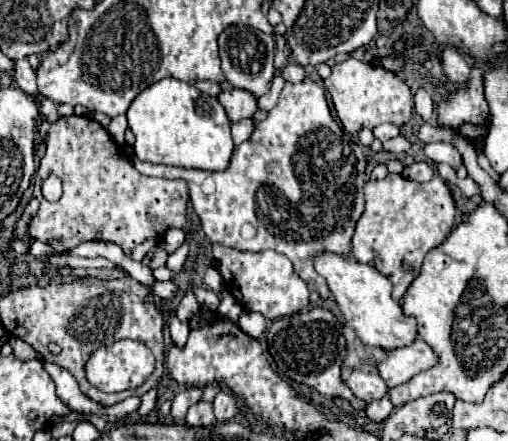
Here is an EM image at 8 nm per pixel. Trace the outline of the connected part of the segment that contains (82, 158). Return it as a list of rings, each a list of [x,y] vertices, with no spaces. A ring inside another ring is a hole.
[[[65,116],[65,118],[59,118],[55,124],[51,124],[49,136],[47,136],[47,152],[41,158],[39,170],[35,174],[33,194],[41,206],[37,214],[31,218],[29,236],[53,246],[53,250],[59,254],[67,254],[71,248],[83,242],[103,240],[103,242],[113,242],[121,246],[125,256],[131,256],[135,246],[143,244],[149,238],[161,242],[167,230],[183,228],[187,222],[187,202],[189,202],[187,182],[141,176],[133,168],[133,162],[129,160],[127,152],[113,142],[109,132],[97,120],[87,116]],[[49,174],[55,174],[63,182],[63,196],[57,202],[49,202],[41,194],[41,184]]]

